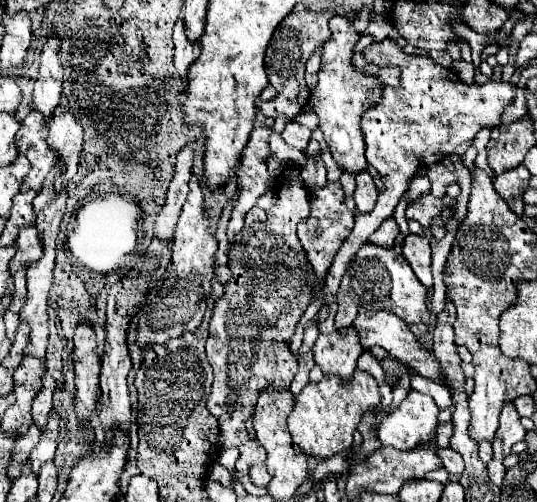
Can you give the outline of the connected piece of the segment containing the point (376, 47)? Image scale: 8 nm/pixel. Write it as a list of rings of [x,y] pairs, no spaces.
[[[393,39],[373,43],[363,53],[369,63],[375,63],[379,67],[399,65],[403,71],[401,85],[397,89],[383,87],[381,101],[369,111],[365,111],[361,121],[367,163],[377,169],[381,181],[385,183],[385,191],[379,193],[377,205],[371,213],[357,213],[351,235],[341,245],[339,255],[335,255],[327,275],[327,285],[323,289],[325,303],[319,309],[319,323],[327,319],[327,299],[331,295],[337,295],[339,279],[343,277],[347,263],[355,257],[355,251],[367,241],[367,235],[371,235],[385,219],[393,215],[415,171],[419,167],[441,163],[455,151],[457,145],[471,141],[483,127],[499,125],[503,109],[513,103],[517,91],[517,87],[511,87],[503,81],[487,81],[485,85],[465,85],[459,75],[455,75],[455,71],[451,73],[449,69],[437,65],[431,57],[403,53]]]

